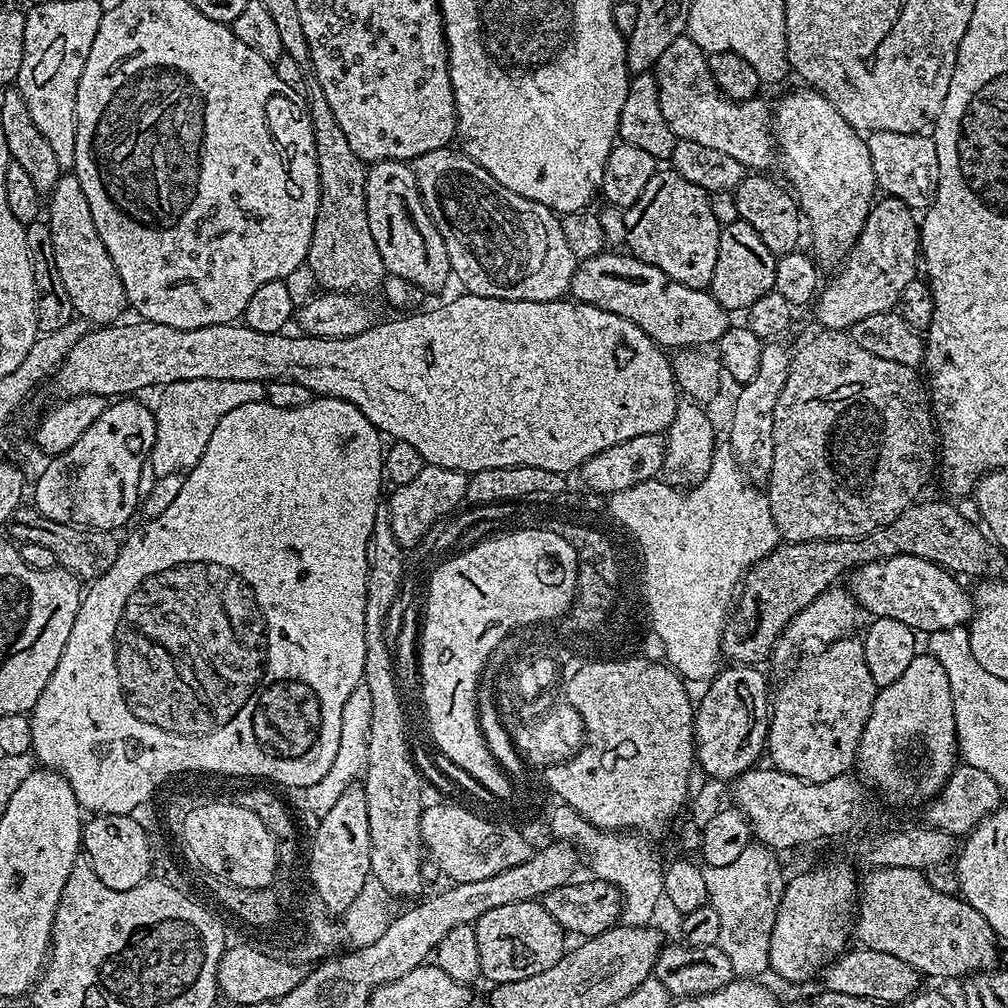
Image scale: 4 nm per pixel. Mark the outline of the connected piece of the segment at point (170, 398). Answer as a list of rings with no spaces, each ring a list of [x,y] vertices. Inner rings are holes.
[[[198,378],[186,382],[174,382],[163,385],[160,401],[154,404],[156,413],[156,433],[150,457],[150,472],[153,477],[165,476],[171,472],[187,473],[202,458],[202,450],[206,450],[206,442],[218,430],[218,422],[230,414],[230,410],[238,410],[238,406],[246,406],[250,402],[264,400],[266,388],[261,381],[234,382],[218,378]]]

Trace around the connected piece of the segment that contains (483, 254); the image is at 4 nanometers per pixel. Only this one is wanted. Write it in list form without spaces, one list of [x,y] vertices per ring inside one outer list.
[[[452,146],[430,150],[411,165],[422,202],[438,234],[442,234],[442,242],[446,242],[452,276],[460,279],[465,293],[550,302],[571,289],[578,261],[562,234],[557,213],[506,190],[481,164]]]

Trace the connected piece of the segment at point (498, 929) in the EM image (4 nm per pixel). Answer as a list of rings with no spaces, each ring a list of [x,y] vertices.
[[[540,900],[514,902],[510,906],[486,910],[486,914],[476,920],[474,927],[478,938],[480,974],[493,985],[533,977],[554,966],[566,951],[564,929],[558,926],[558,922],[554,922]]]

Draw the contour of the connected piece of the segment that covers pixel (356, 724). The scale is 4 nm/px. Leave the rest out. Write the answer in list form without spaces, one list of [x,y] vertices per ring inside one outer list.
[[[361,682],[354,694],[346,698],[346,706],[342,706],[342,738],[338,738],[338,754],[334,754],[334,766],[330,766],[330,770],[326,770],[324,777],[314,782],[314,786],[303,789],[304,804],[313,812],[313,817],[322,817],[333,809],[338,798],[342,798],[342,794],[346,794],[346,790],[353,787],[367,771],[370,718],[373,715],[374,701],[370,698],[370,690]]]

